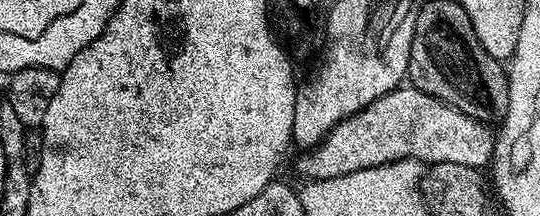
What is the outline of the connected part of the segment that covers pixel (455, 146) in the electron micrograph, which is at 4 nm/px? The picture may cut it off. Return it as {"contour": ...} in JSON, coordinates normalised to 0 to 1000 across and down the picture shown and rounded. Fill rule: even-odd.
{"contour":[[[759,398],[730,407],[720,435],[698,454],[676,509],[633,556],[624,583],[606,606],[606,634],[593,667],[556,699],[554,745],[546,778],[563,819],[563,838],[607,833],[631,824],[639,806],[654,806],[661,787],[683,787],[707,759],[726,759],[737,741],[772,741],[785,764],[815,759],[817,750],[846,750],[846,769],[900,782],[909,750],[909,713],[917,694],[920,644],[915,606],[907,611],[896,560],[861,528],[794,435]]]}

